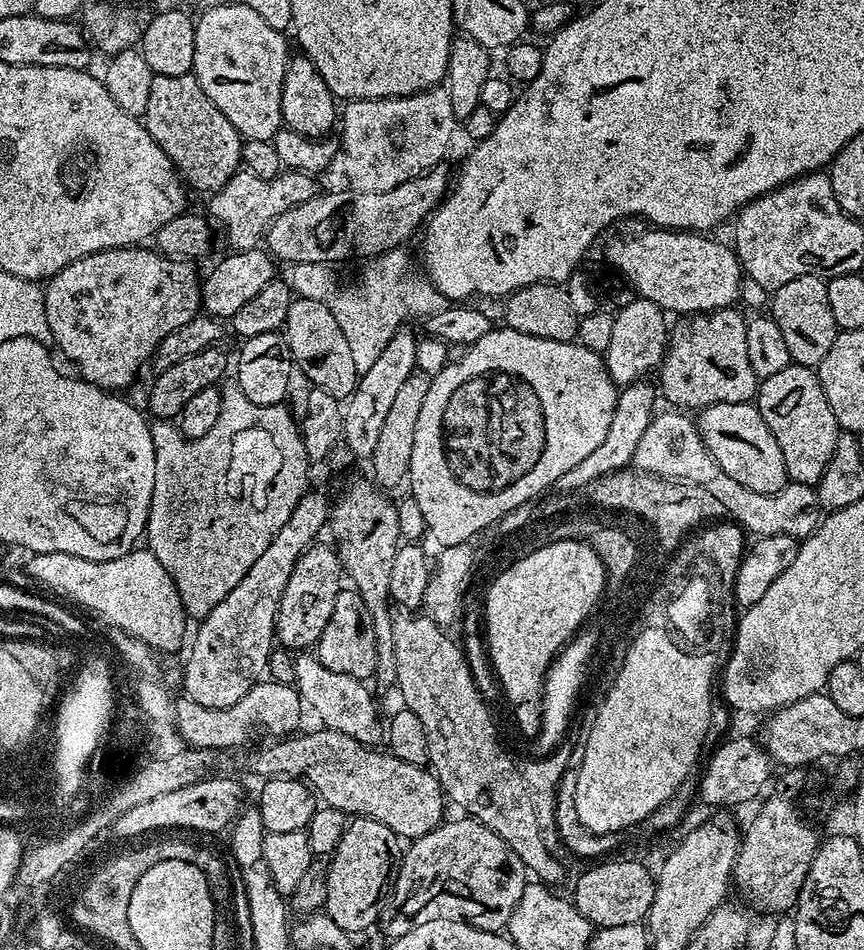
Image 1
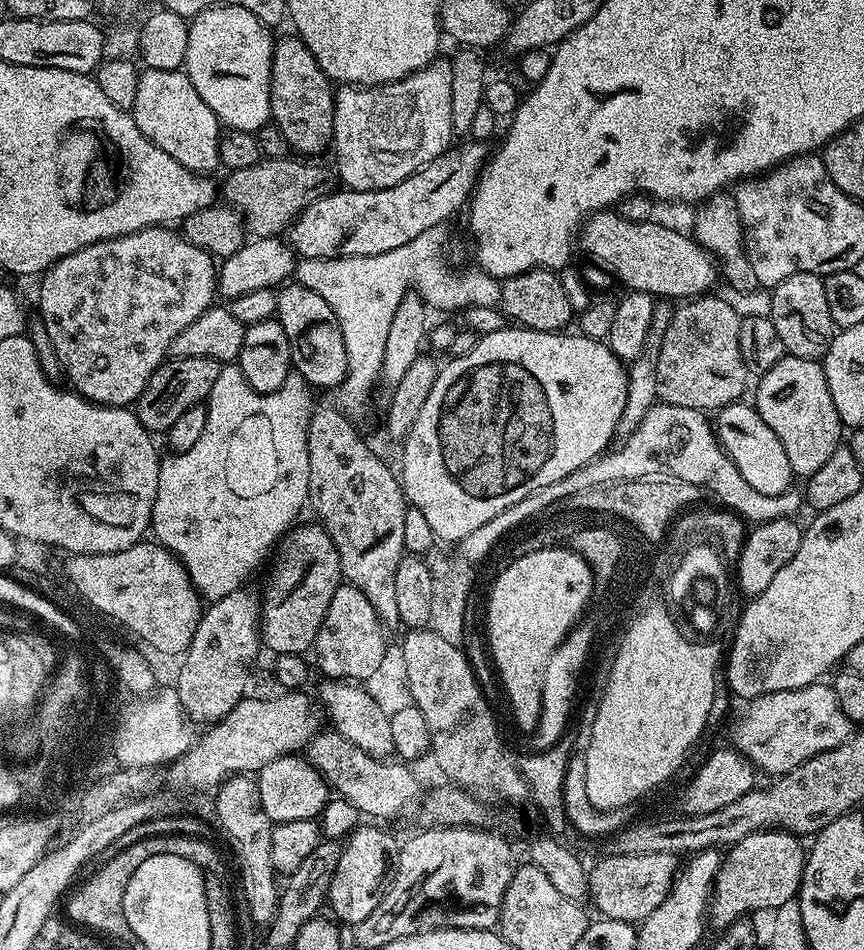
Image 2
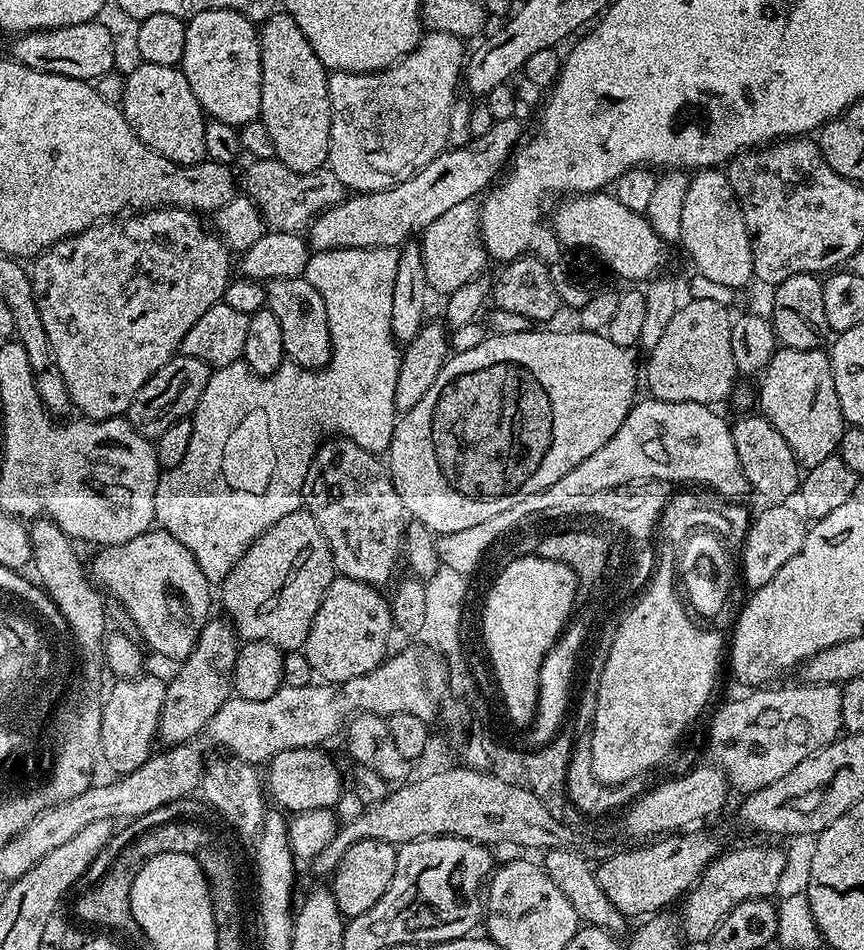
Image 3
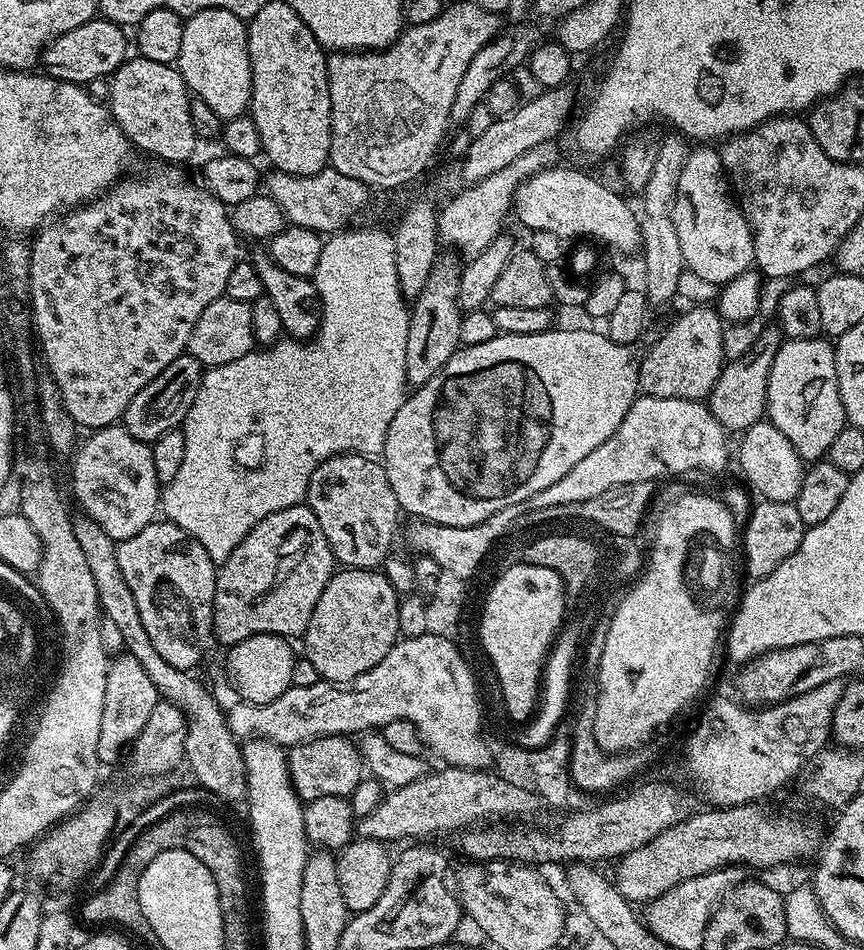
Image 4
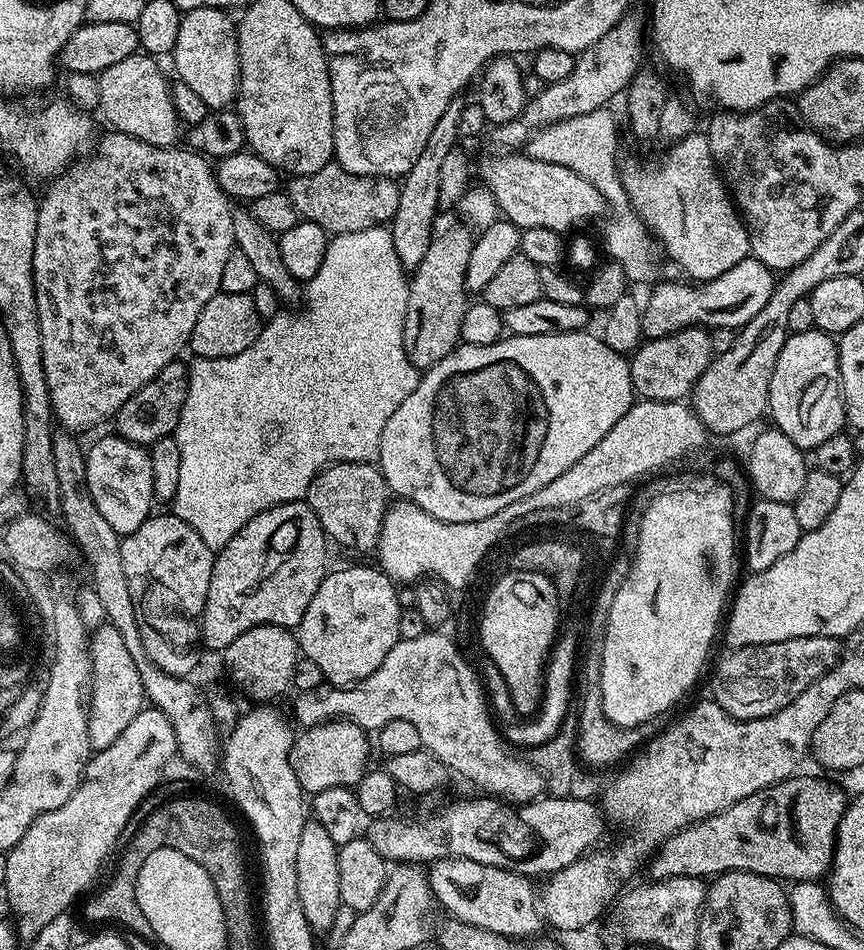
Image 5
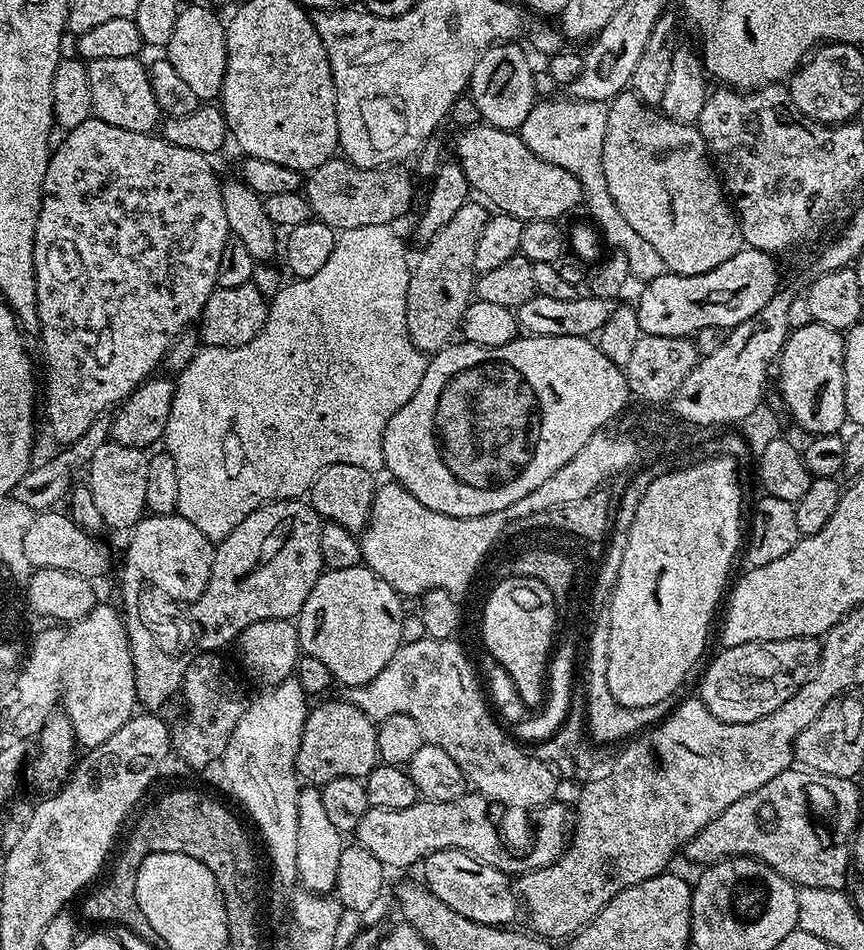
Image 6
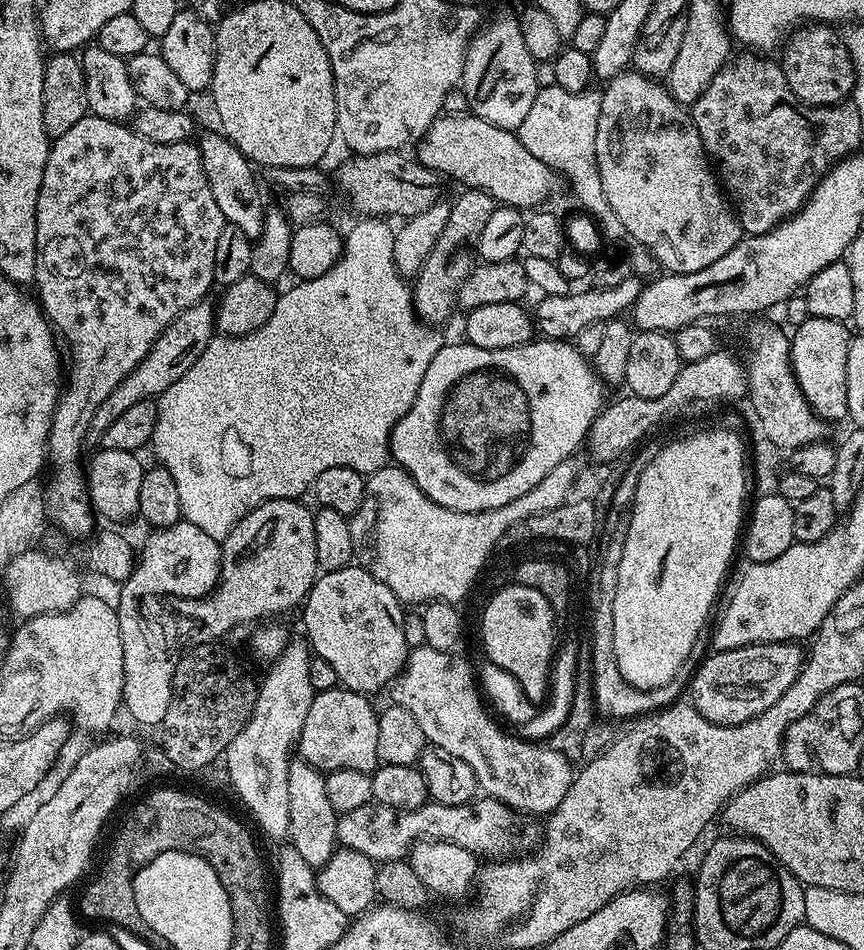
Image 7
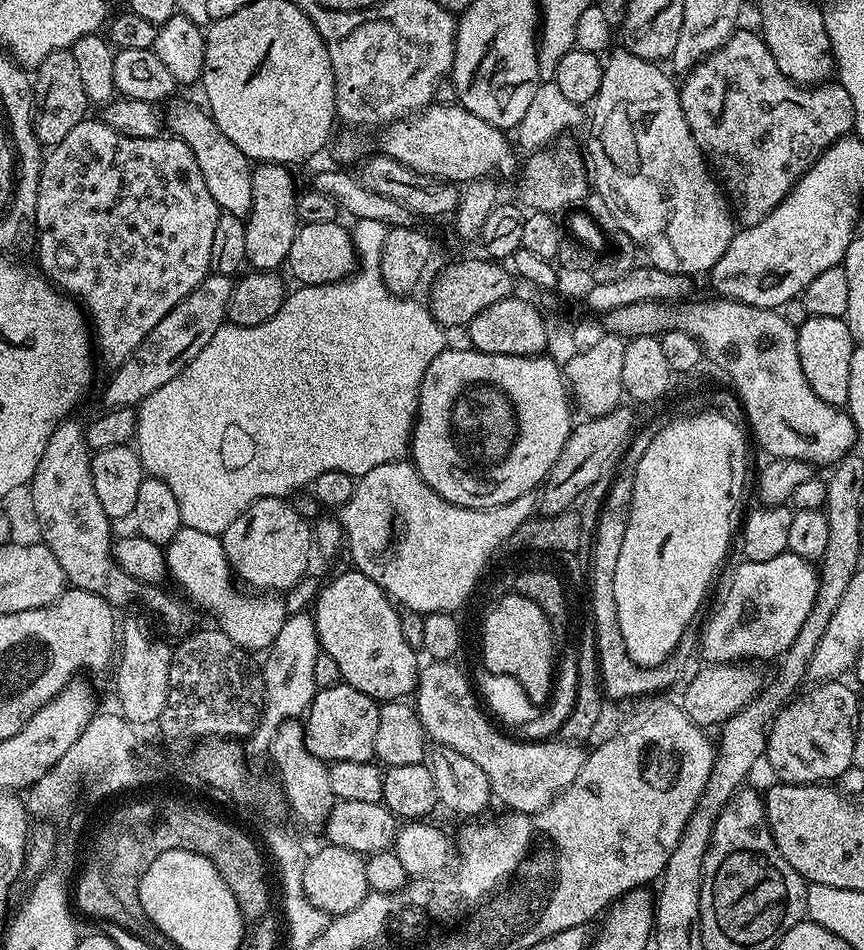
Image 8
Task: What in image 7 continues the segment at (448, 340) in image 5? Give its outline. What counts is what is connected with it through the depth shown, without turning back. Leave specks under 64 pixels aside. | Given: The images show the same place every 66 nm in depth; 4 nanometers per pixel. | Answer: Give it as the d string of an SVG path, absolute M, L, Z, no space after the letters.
M464 190L461 193L457 200L451 201L450 218L446 218L446 226L442 226L442 234L438 234L438 242L434 242L434 250L430 250L414 277L412 307L421 321L429 326L440 326L451 314L452 307L457 307L462 282L466 282L478 263L478 238L482 238L482 229L498 206L492 196L485 192Z

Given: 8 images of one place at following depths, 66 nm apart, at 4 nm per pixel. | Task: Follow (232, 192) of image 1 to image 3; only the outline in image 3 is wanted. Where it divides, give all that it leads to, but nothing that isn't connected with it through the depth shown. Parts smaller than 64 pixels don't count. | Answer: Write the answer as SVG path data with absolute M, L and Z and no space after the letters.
M278 159L252 160L249 165L244 176L242 172L242 192L258 206L271 231L303 233L320 213L346 199L345 186L329 170L295 172Z

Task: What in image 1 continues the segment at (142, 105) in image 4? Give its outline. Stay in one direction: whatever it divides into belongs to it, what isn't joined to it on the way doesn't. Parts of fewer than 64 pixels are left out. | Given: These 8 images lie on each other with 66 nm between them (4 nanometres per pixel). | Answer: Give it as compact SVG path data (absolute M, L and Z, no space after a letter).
M153 75L150 82L150 98L142 123L150 138L162 146L162 150L176 165L177 172L189 185L211 194L225 184L242 164L242 137L230 121L198 86L196 77Z

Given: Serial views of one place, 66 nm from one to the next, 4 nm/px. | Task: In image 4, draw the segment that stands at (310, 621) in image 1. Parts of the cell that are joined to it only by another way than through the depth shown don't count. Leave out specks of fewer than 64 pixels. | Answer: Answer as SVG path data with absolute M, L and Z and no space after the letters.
M301 502L286 510L266 514L266 518L255 524L244 535L242 542L234 546L230 558L219 565L212 599L211 635L215 639L217 636L224 646L242 642L256 634L303 637L310 614L314 614L314 606L318 606L318 598L322 598L322 590L326 590L333 571L334 557L326 542L326 534L322 534L322 526L318 526L318 518L314 518L307 503Z

